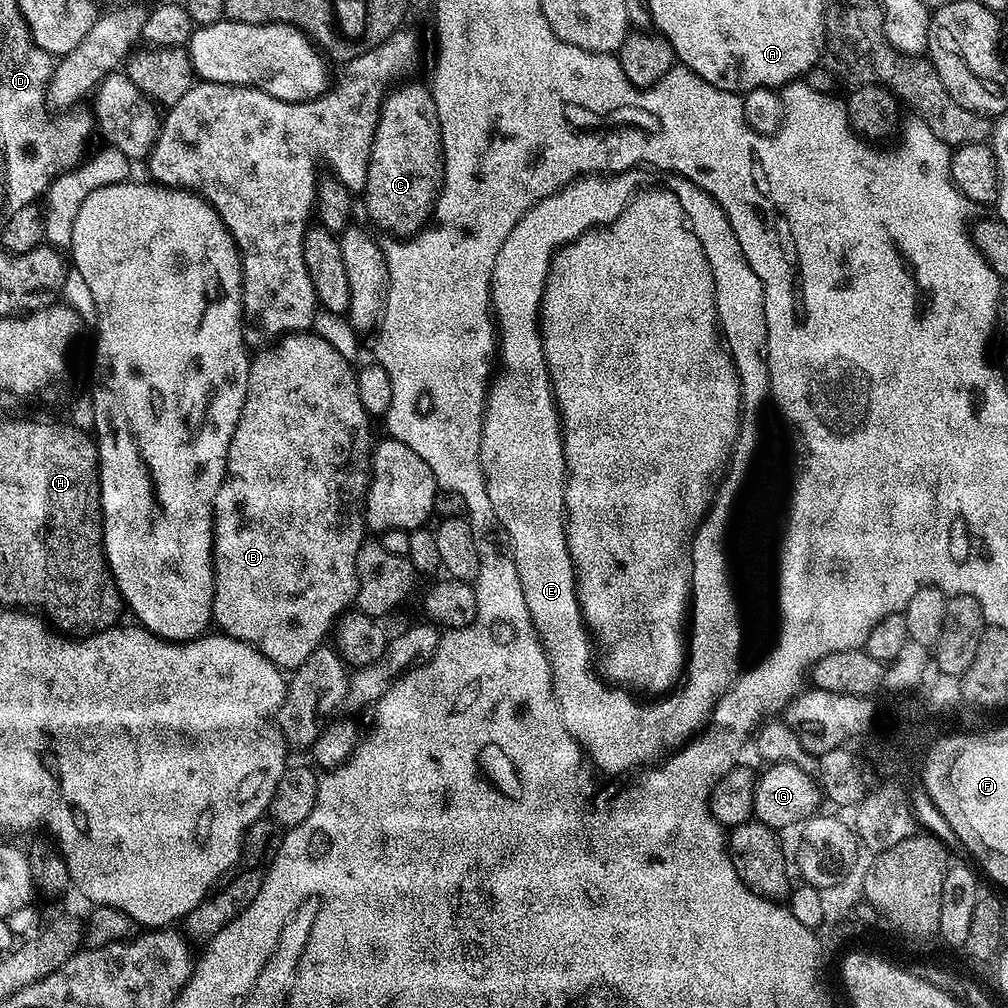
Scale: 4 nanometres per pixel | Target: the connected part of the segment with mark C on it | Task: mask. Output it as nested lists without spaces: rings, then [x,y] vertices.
[[[396,86],[384,97],[380,106],[380,121],[376,137],[368,155],[366,186],[362,193],[368,216],[380,228],[397,232],[397,237],[411,238],[429,223],[433,215],[436,198],[440,195],[444,174],[444,151],[440,149],[440,127],[434,98],[427,87],[400,88]]]

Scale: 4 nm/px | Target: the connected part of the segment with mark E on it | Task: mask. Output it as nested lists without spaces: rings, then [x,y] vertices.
[[[581,174],[569,179],[555,192],[537,200],[526,210],[526,214],[522,214],[522,218],[518,218],[514,230],[510,230],[510,234],[506,234],[500,243],[492,271],[490,308],[498,329],[500,373],[497,376],[495,373],[487,385],[480,425],[480,469],[484,472],[484,485],[490,498],[492,515],[497,525],[501,529],[504,527],[508,535],[507,547],[518,570],[518,582],[522,582],[526,610],[530,610],[534,630],[544,647],[544,653],[548,655],[548,661],[552,663],[552,684],[558,684],[558,690],[562,684],[576,684],[576,680],[586,674],[584,663],[592,660],[594,648],[590,643],[584,615],[580,612],[580,598],[576,595],[576,571],[568,549],[564,506],[564,437],[560,414],[552,395],[552,379],[548,377],[548,367],[542,359],[536,308],[538,312],[538,301],[545,295],[548,268],[552,265],[556,249],[571,245],[573,240],[580,239],[594,227],[609,224],[621,210],[620,180],[615,180],[612,174]]]

